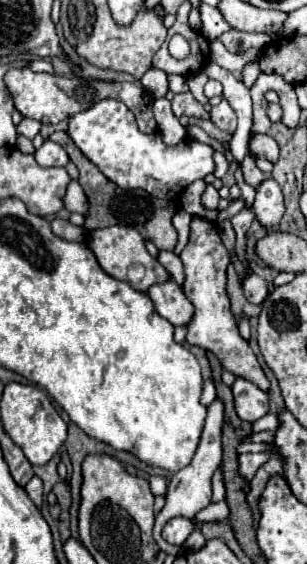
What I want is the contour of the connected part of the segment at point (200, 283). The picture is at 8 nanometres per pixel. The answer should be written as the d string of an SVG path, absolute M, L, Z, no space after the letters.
M193 218L191 236L189 236L187 246L181 252L181 260L185 266L183 292L195 306L195 316L187 324L187 342L213 352L225 370L257 384L263 392L269 392L269 380L263 374L263 370L257 362L257 356L249 348L247 340L241 338L241 334L237 330L237 320L229 308L229 296L227 296L229 252L221 242L219 230L203 218Z

